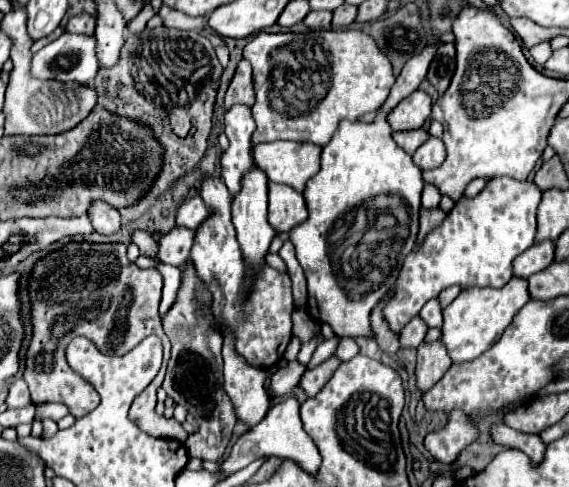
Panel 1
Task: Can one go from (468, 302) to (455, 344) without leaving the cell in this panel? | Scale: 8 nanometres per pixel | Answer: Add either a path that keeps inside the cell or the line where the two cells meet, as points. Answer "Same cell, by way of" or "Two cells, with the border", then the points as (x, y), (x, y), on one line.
Same cell, by way of (463, 332)

